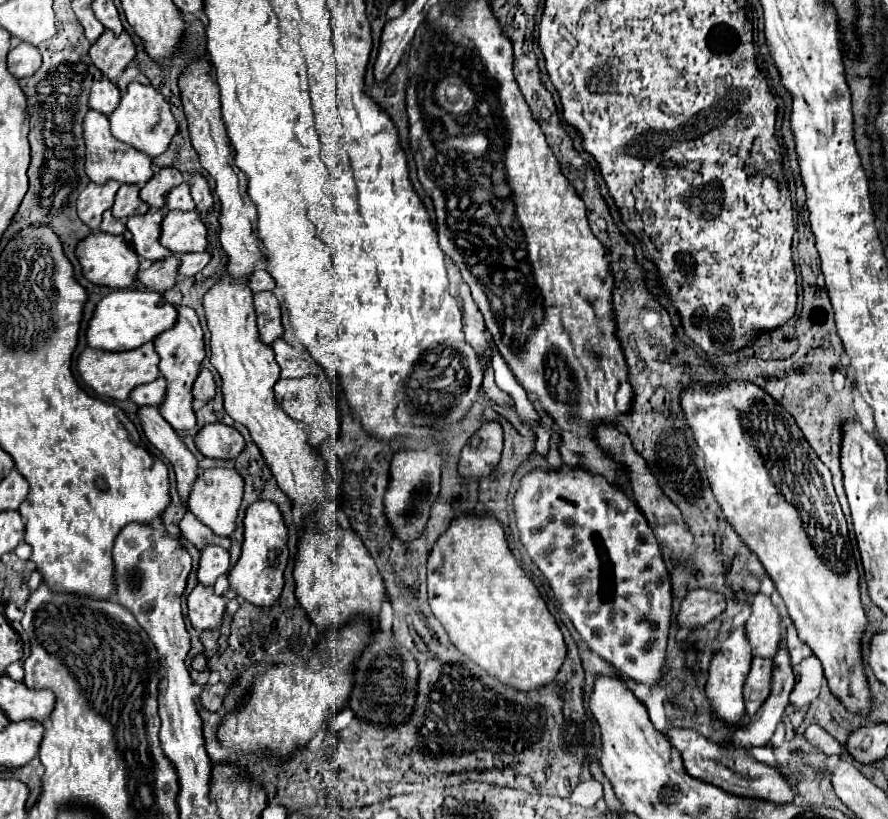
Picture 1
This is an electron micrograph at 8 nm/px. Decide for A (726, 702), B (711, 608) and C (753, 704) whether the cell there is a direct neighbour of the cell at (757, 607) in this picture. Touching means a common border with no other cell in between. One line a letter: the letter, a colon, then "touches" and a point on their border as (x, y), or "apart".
A: touches (747, 640)
B: apart
C: touches (762, 656)

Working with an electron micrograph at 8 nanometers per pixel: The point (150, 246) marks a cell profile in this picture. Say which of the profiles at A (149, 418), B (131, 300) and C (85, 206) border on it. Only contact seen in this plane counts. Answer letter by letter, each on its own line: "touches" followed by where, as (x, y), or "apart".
A: apart
B: apart
C: apart

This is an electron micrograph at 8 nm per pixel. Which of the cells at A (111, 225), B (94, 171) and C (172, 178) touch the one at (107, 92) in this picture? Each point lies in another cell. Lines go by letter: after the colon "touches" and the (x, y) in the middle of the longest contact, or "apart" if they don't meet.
A: apart
B: touches (98, 111)
C: apart

